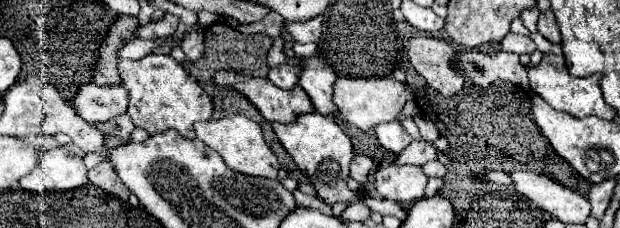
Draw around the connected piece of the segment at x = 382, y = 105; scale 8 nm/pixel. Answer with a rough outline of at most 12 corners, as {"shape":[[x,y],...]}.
{"shape":[[338,78],[334,104],[364,132],[398,120],[412,88]]}

